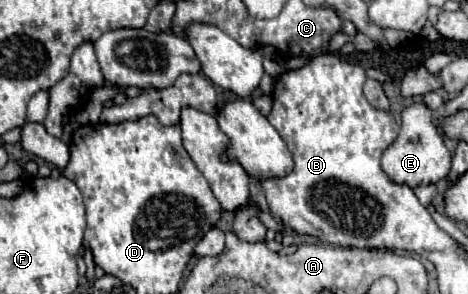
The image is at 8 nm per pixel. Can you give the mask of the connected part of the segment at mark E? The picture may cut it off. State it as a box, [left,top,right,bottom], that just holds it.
[382,102,452,188]

